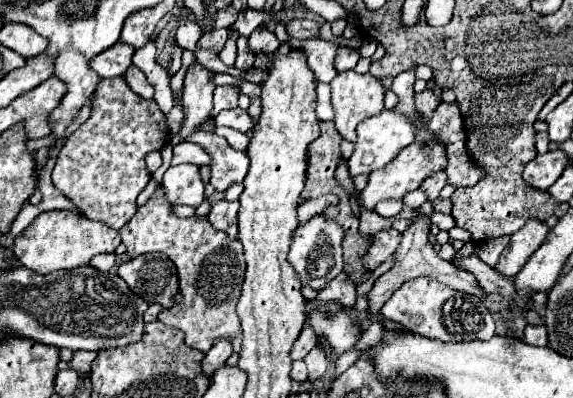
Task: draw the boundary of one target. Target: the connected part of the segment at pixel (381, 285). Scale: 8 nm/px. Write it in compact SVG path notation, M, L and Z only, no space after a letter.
M419 215L419 217L415 217L415 221L401 233L399 249L395 249L395 253L393 253L393 259L395 259L393 267L391 267L385 275L381 275L381 277L375 281L373 289L369 291L369 297L367 297L367 299L369 299L369 309L367 309L369 315L379 313L381 307L385 305L385 301L391 299L391 295L393 295L407 279L415 279L415 277L421 277L421 275L427 275L427 277L437 279L437 281L443 281L443 283L449 285L451 289L457 289L457 291L463 291L463 293L471 293L471 295L481 297L481 299L485 297L485 293L477 287L477 279L475 279L471 273L461 271L461 269L457 269L455 265L451 265L449 261L443 261L443 259L437 257L437 253L433 251L433 245L429 243L429 227L431 227L429 217L427 217L427 215Z

